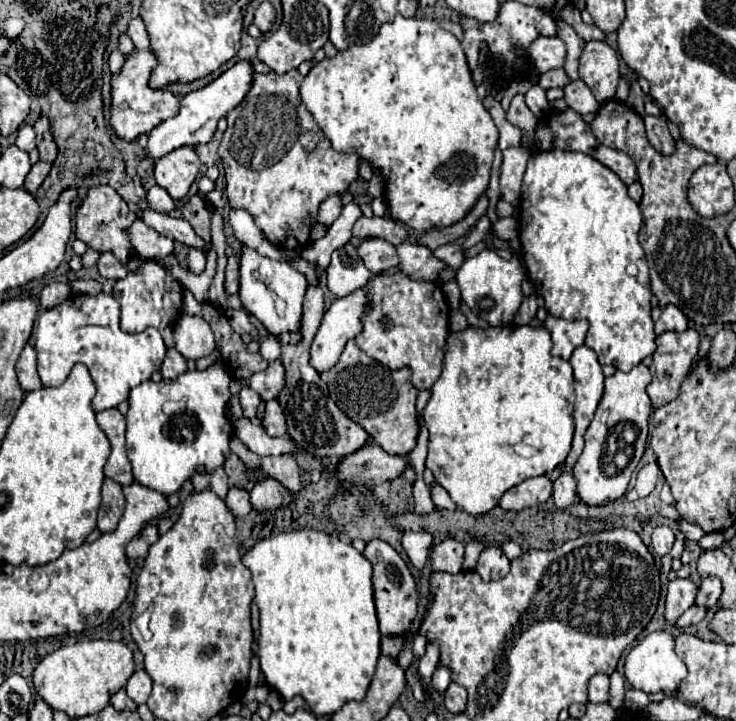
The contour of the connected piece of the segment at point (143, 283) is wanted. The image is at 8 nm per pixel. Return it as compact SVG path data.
M144 260L136 272L130 272L126 278L114 284L114 298L120 302L122 316L120 328L128 334L142 332L148 326L164 328L172 326L182 312L182 284L172 278L172 274L156 260Z

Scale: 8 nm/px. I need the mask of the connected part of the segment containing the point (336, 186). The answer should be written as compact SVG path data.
M298 70L286 74L256 74L246 98L228 112L228 128L220 144L220 158L226 174L226 196L232 208L242 208L252 214L262 234L278 248L302 250L310 244L310 232L316 226L318 206L332 194L344 194L352 180L358 178L358 154L336 152L316 120L300 98L300 84L304 76Z

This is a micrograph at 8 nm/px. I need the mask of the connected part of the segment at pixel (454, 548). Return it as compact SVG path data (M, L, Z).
M452 538L436 544L432 548L430 562L432 562L434 572L458 574L462 570L462 562L464 562L464 544L458 540L452 540Z

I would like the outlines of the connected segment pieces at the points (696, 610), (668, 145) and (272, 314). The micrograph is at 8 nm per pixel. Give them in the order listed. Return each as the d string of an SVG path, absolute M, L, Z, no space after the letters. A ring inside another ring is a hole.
M692 606L688 608L680 618L678 618L678 626L690 626L690 624L698 624L702 618L706 618L708 610L704 606Z
M646 116L646 136L656 152L672 156L676 152L676 142L668 132L668 122L664 116Z
M240 244L240 302L242 308L256 316L276 338L286 332L300 332L302 328L302 302L308 288L306 278L286 260L270 260L254 248Z

